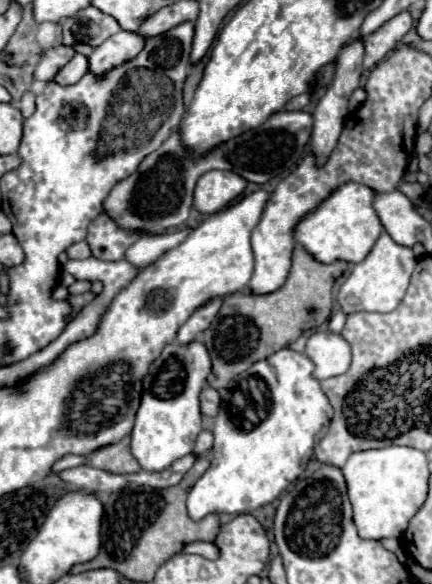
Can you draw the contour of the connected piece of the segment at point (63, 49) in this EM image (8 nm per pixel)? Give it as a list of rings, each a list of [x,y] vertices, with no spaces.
[[[59,46],[55,50],[49,50],[43,54],[37,70],[35,70],[35,80],[53,80],[55,74],[75,56],[75,50],[73,48],[67,48],[67,46]]]

